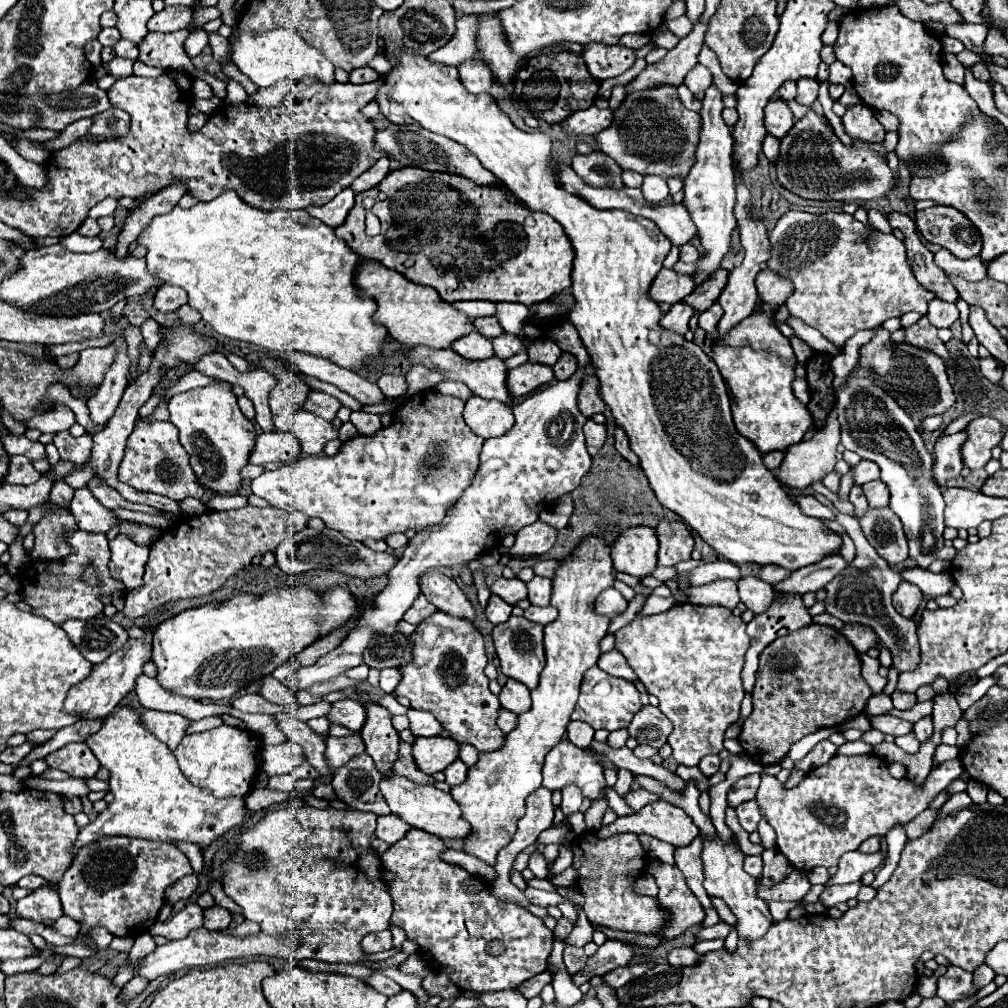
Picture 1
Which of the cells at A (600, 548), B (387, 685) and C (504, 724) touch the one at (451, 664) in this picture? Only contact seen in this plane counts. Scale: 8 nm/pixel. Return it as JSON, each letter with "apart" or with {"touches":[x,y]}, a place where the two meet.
{"A":{"touches":[494,749]},"B":{"touches":[399,680]},"C":{"touches":[497,724]}}

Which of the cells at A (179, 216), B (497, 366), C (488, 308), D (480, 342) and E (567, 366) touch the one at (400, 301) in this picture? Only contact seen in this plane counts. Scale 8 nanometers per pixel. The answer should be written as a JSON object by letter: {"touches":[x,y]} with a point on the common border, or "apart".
{"A":{"touches":[368,297]},"B":{"touches":[430,347]},"C":{"touches":[460,311]},"D":{"touches":[461,336]},"E":"apart"}

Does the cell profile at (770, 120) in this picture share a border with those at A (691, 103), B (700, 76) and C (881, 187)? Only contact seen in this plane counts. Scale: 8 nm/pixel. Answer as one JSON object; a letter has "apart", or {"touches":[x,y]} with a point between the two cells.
{"A":"apart","B":"apart","C":{"touches":[789,130]}}

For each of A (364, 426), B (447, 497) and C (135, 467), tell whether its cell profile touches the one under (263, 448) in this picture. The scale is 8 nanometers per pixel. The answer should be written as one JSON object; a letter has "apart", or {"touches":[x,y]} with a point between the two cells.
{"A":"apart","B":{"touches":[293,460]},"C":"apart"}

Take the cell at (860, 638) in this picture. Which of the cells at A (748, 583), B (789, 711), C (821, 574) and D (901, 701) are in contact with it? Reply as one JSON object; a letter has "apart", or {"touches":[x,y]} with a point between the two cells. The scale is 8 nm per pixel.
{"A":"apart","B":{"touches":[849,641]},"C":"apart","D":"apart"}

